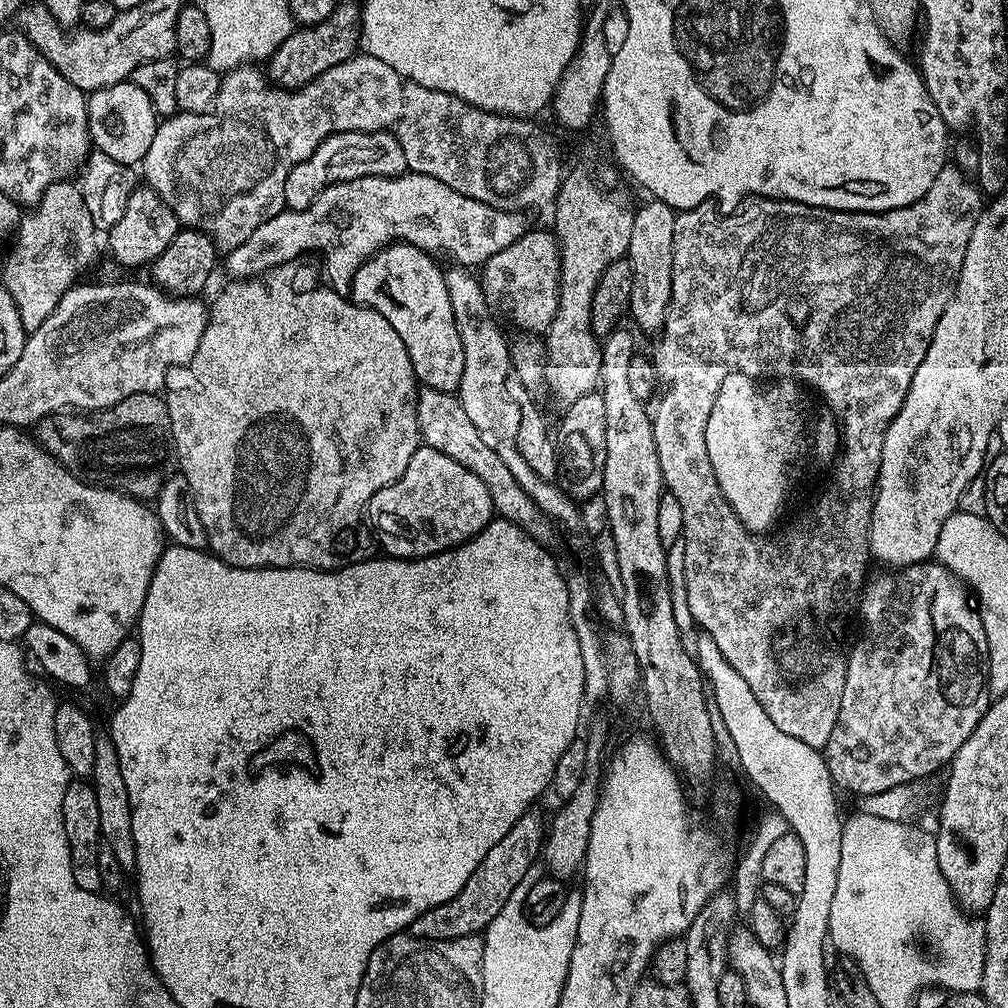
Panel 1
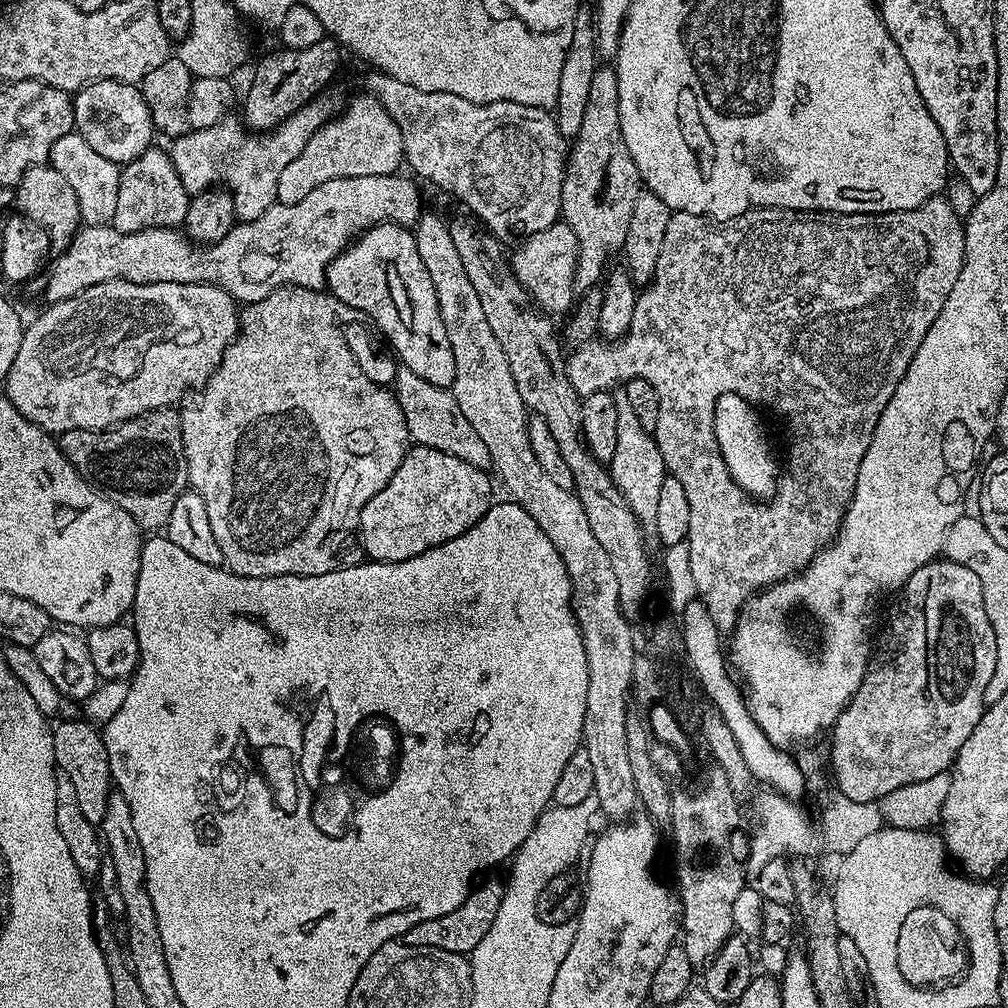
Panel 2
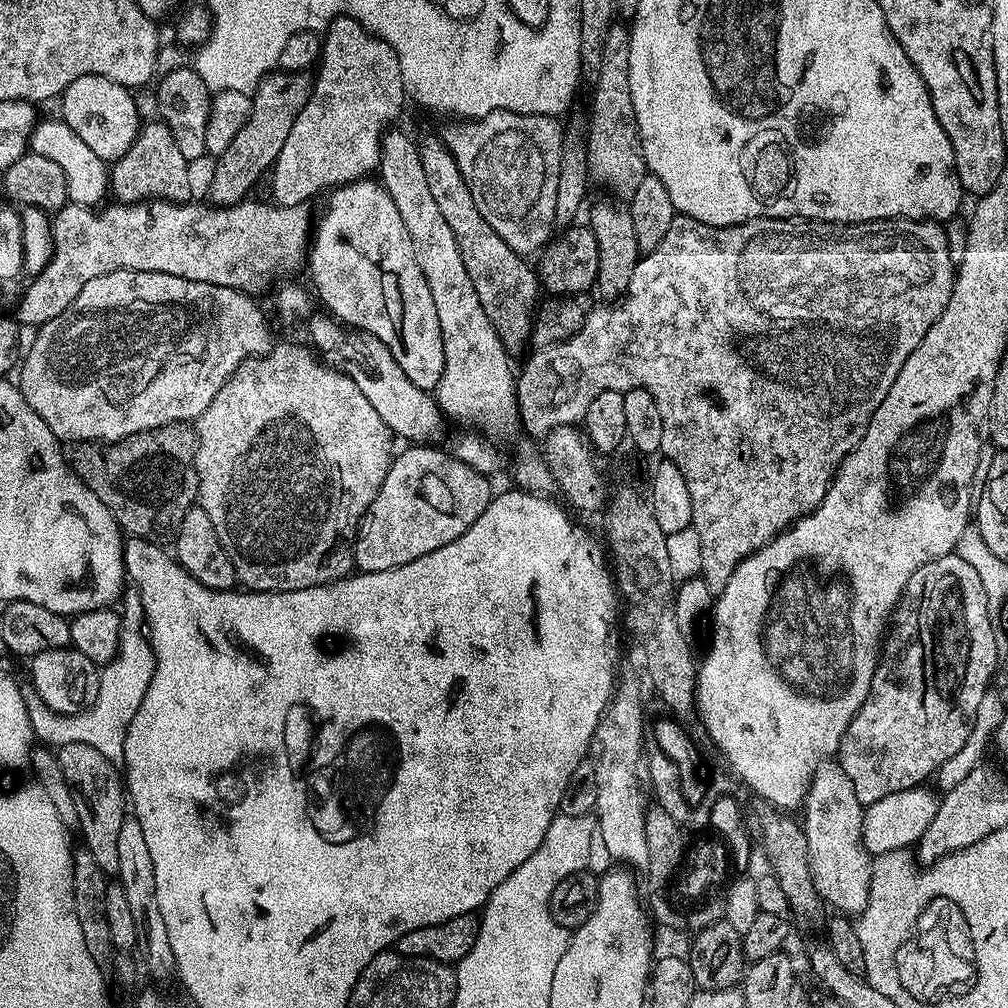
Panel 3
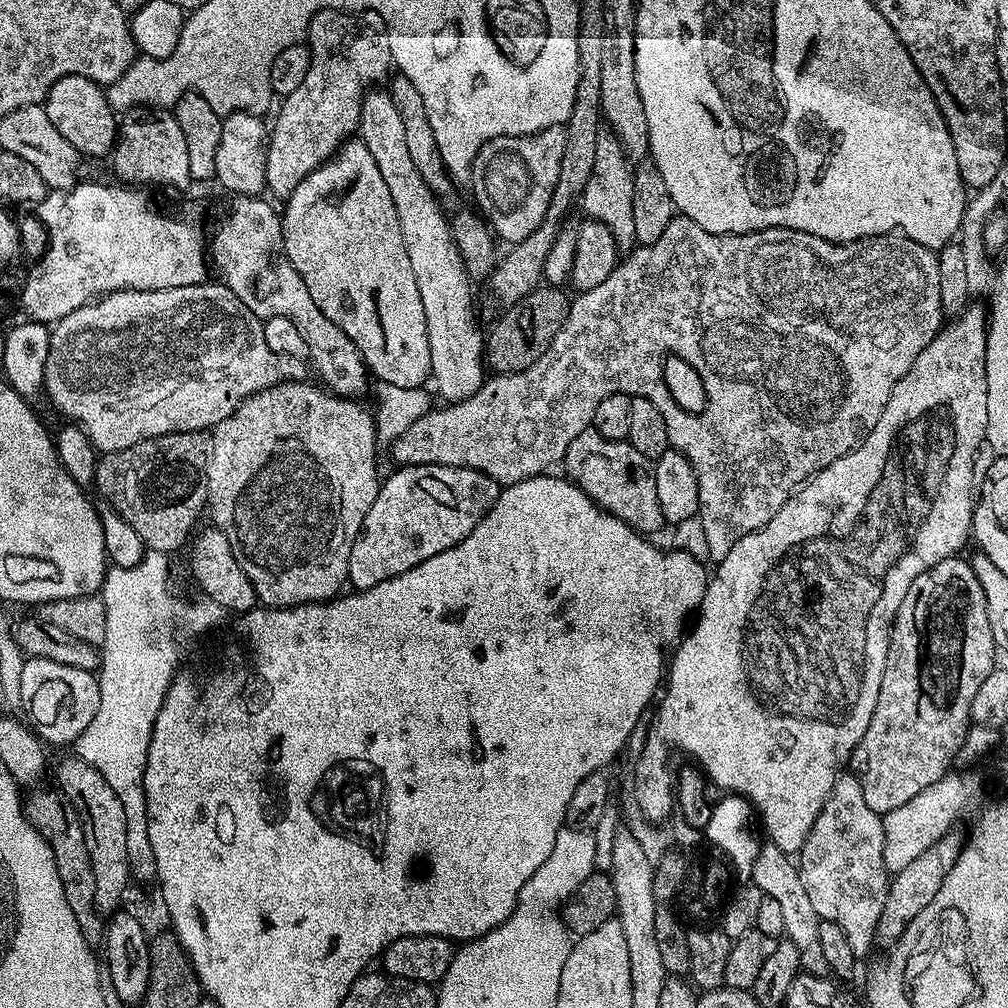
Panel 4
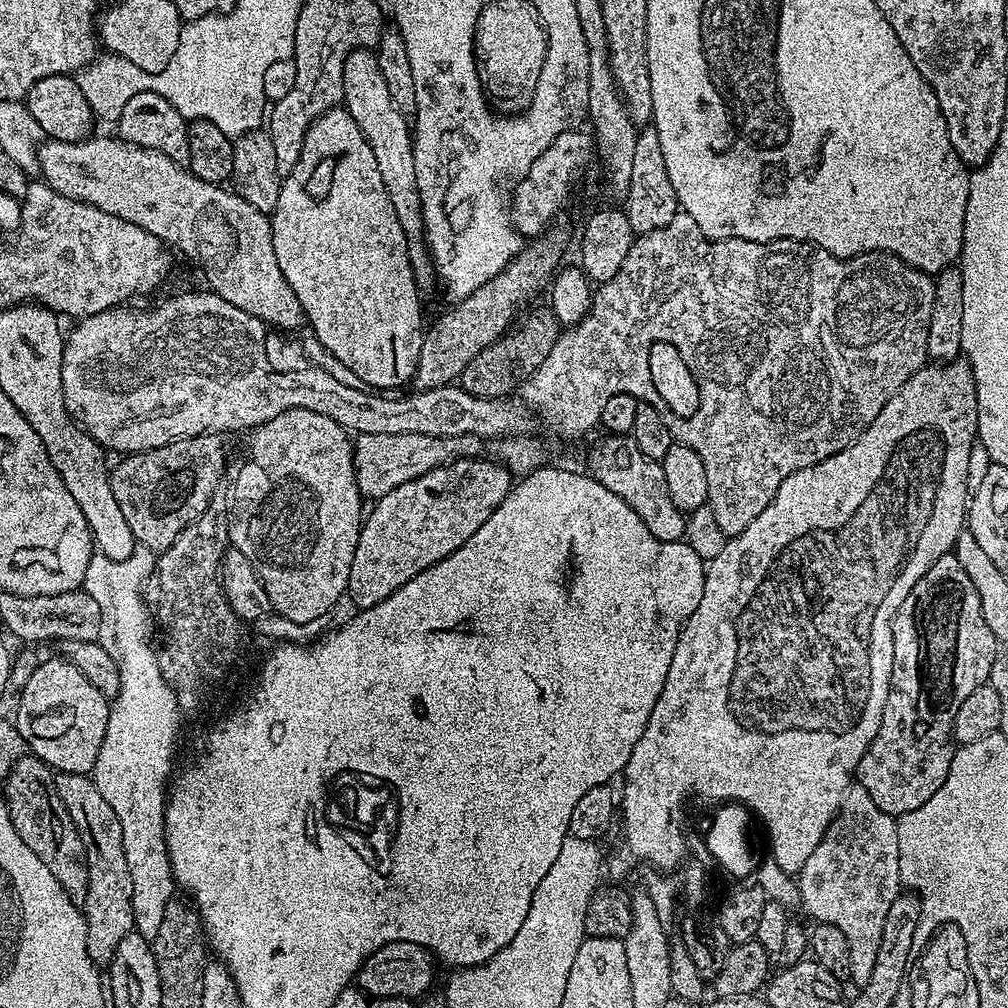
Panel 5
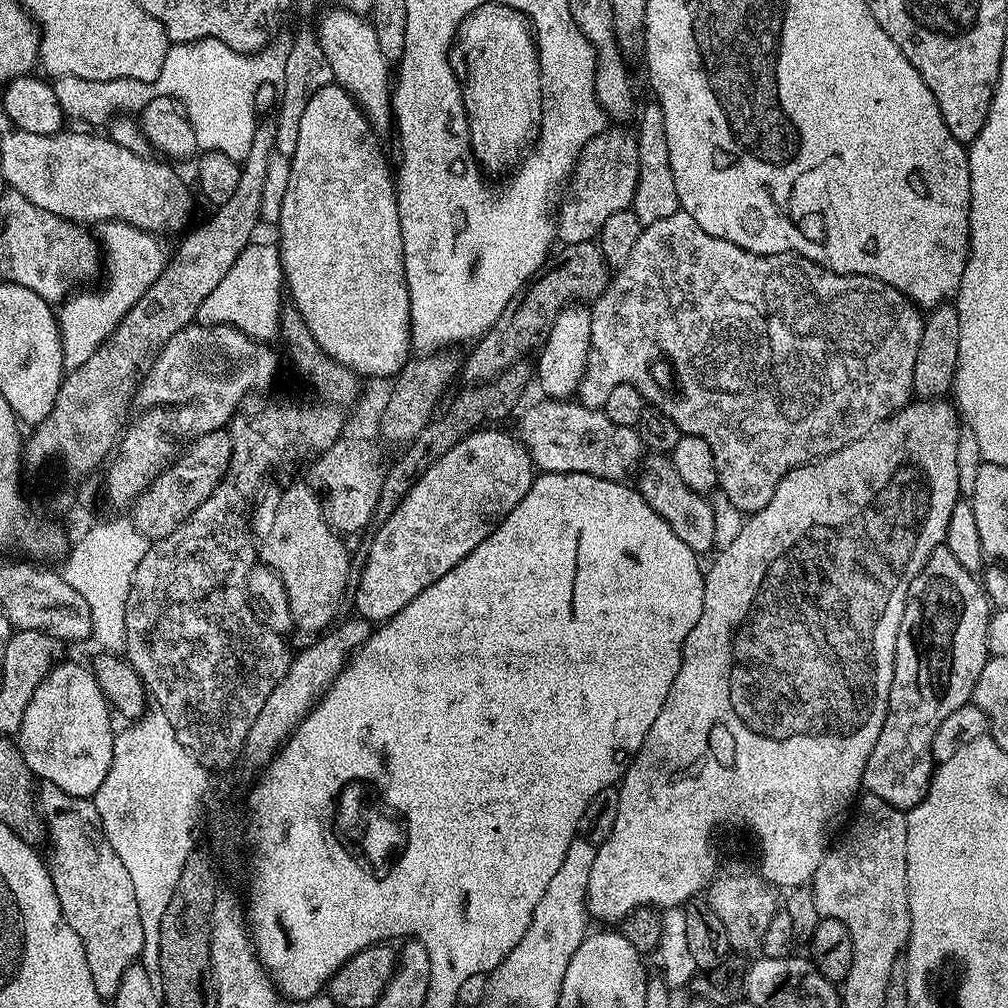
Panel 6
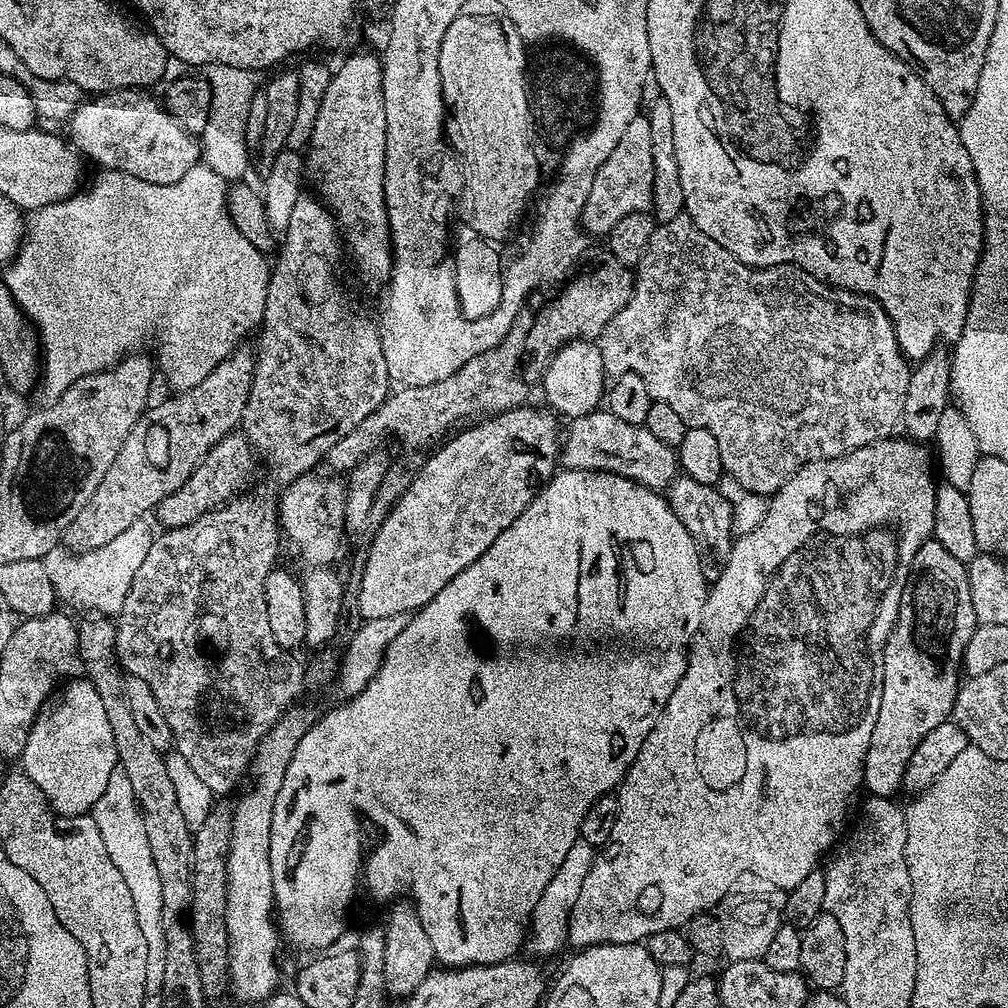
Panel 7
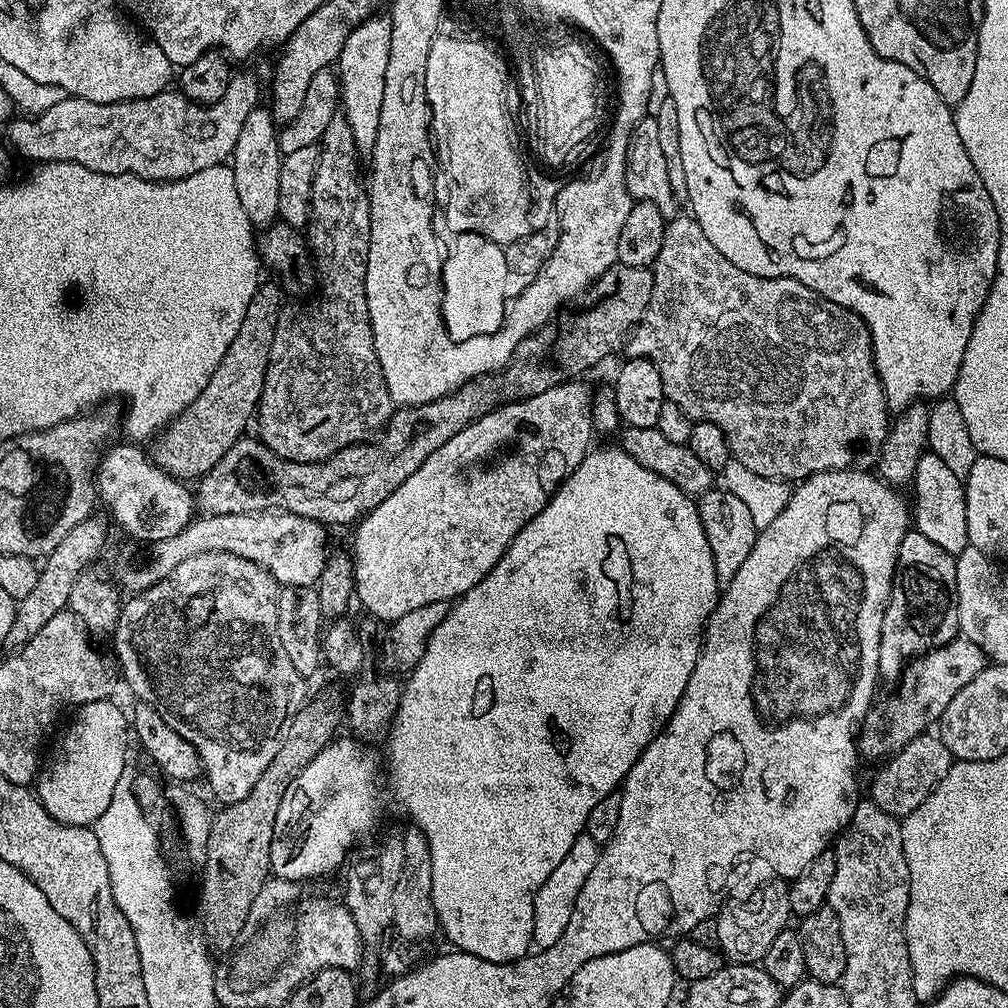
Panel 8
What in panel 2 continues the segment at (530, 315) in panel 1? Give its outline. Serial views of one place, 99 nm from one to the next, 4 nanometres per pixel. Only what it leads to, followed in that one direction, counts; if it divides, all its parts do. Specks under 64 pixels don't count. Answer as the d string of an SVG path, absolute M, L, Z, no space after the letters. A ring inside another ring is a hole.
M557 222L546 226L546 230L527 237L521 244L524 245L516 253L511 253L510 263L512 273L527 290L532 303L541 312L551 314L553 317L560 315L563 317L571 313L578 296L576 286L578 238L574 238L574 230L570 230L570 226L566 223Z

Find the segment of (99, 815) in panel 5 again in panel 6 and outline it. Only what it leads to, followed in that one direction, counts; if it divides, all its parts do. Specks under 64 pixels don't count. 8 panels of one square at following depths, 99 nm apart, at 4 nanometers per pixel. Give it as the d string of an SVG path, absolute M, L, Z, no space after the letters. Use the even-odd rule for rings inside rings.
M44 782L38 788L38 807L50 840L52 836L52 853L47 853L46 863L52 874L52 885L58 894L64 923L78 934L78 938L82 938L86 966L90 966L90 978L94 978L94 990L98 990L101 1000L111 1001L118 994L127 968L135 965L144 952L144 918L134 894L134 882L130 882L130 873L126 866L122 866L122 858L114 854L114 846L110 846L106 838L102 818L98 818L98 810L91 799L71 796L58 786Z

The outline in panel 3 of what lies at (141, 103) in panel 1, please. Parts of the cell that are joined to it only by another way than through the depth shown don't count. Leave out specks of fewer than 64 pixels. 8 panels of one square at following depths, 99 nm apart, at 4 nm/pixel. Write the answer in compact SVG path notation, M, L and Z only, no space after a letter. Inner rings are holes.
M86 74L82 78L74 78L70 86L59 97L59 115L64 124L98 154L106 162L115 162L130 150L134 138L140 133L142 127L142 113L138 107L137 99L127 88L118 82L110 82L110 78L102 78L94 74Z

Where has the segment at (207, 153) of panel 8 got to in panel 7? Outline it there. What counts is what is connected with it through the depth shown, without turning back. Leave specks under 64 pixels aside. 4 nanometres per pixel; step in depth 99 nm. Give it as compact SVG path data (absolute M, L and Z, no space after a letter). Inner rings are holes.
M121 90L85 99L67 121L66 136L81 157L101 164L101 169L170 186L170 182L183 178L186 170L201 163L202 144L168 113L159 99L148 95L152 94L144 90Z

